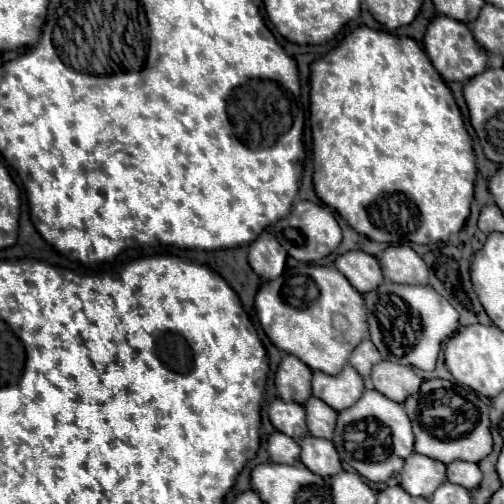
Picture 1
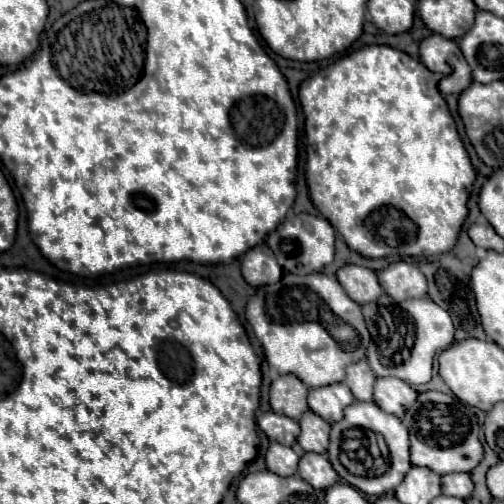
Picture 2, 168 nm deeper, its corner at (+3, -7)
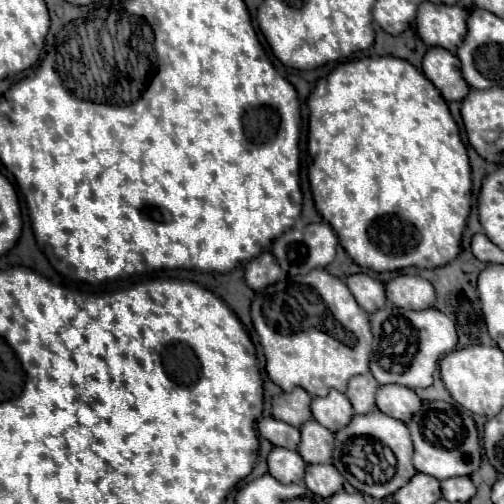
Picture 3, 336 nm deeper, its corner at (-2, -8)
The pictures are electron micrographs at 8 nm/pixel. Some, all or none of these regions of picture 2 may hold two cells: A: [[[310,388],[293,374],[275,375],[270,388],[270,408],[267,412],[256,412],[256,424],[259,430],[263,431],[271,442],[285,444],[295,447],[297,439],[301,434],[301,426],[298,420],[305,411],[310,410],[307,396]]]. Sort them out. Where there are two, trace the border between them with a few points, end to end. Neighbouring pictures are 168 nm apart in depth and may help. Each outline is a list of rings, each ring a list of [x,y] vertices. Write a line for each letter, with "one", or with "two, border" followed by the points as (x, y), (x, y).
A: two, border (271, 410), (284, 414), (297, 420)

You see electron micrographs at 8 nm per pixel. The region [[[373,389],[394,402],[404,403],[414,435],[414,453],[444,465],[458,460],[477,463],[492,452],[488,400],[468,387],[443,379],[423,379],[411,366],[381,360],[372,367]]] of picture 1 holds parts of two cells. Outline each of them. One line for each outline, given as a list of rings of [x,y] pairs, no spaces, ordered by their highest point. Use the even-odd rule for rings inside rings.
[[[381,360],[372,367],[370,382],[373,383],[373,389],[386,398],[403,403],[420,390],[423,380],[411,366]]]
[[[425,379],[416,394],[404,403],[414,435],[414,453],[434,458],[444,465],[458,460],[477,463],[492,452],[488,400],[468,387],[443,379]]]

